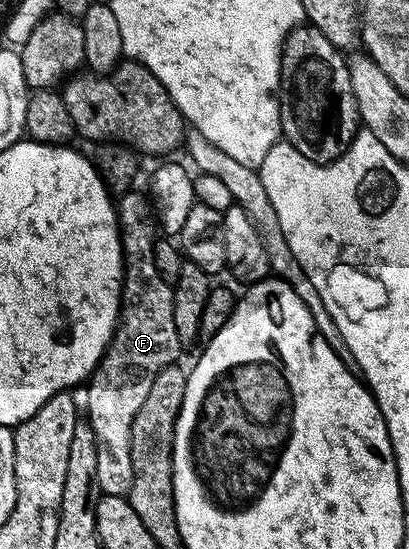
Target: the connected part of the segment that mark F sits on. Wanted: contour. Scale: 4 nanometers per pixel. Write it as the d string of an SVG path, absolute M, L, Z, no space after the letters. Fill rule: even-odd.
M127 191L116 201L124 262L118 327L102 361L88 378L86 405L84 401L85 416L96 435L99 490L121 497L126 497L132 487L132 419L136 419L136 411L140 411L156 375L179 360L180 350L176 322L172 319L174 290L162 280L153 261L155 209L145 192L134 192Z

